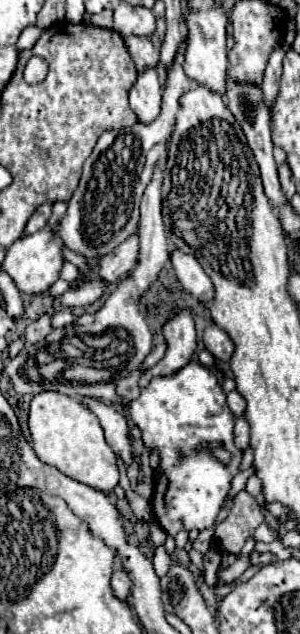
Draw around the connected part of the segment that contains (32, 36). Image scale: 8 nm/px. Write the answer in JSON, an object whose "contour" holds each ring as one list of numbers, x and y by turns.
{"contour":[[29,27,29,31,25,31,23,35,21,35,21,39,19,39,19,47,21,49,31,49,37,41,39,41,39,37,41,37,41,33,43,33,45,29,39,29,39,27]]}

